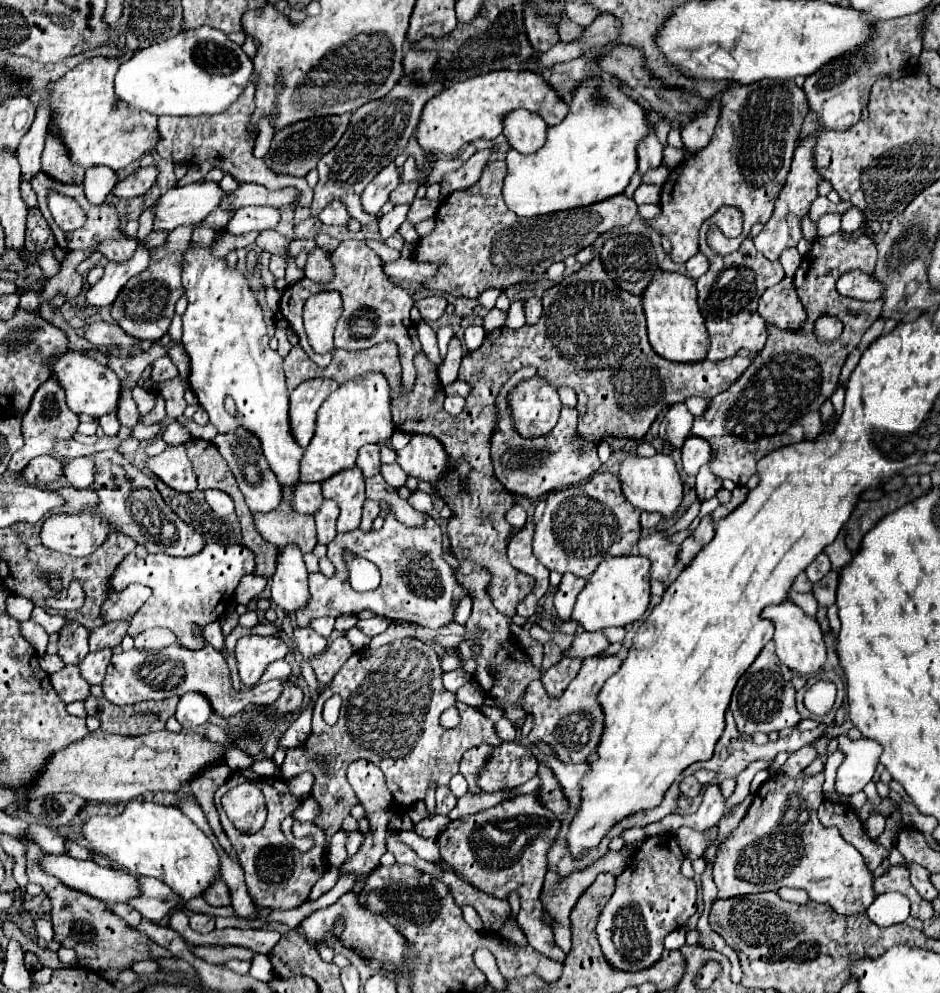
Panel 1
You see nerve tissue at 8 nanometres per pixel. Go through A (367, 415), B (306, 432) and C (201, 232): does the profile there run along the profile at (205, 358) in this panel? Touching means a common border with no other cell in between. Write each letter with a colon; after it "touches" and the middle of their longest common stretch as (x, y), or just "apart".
A: touches (299, 464)
B: touches (290, 426)
C: touches (201, 245)

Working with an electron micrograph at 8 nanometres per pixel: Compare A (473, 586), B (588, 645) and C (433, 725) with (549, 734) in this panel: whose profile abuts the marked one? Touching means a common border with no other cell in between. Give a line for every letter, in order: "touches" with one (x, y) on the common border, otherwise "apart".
A: touches (524, 695)
B: touches (592, 655)
C: apart

